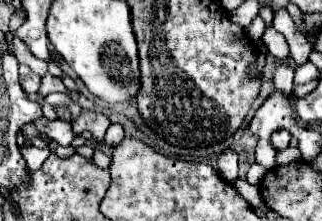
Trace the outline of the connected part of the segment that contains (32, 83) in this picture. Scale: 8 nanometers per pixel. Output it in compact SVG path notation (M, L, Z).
M19 65L19 79L21 79L21 87L27 95L33 95L33 93L39 91L41 77L35 75L27 65Z

